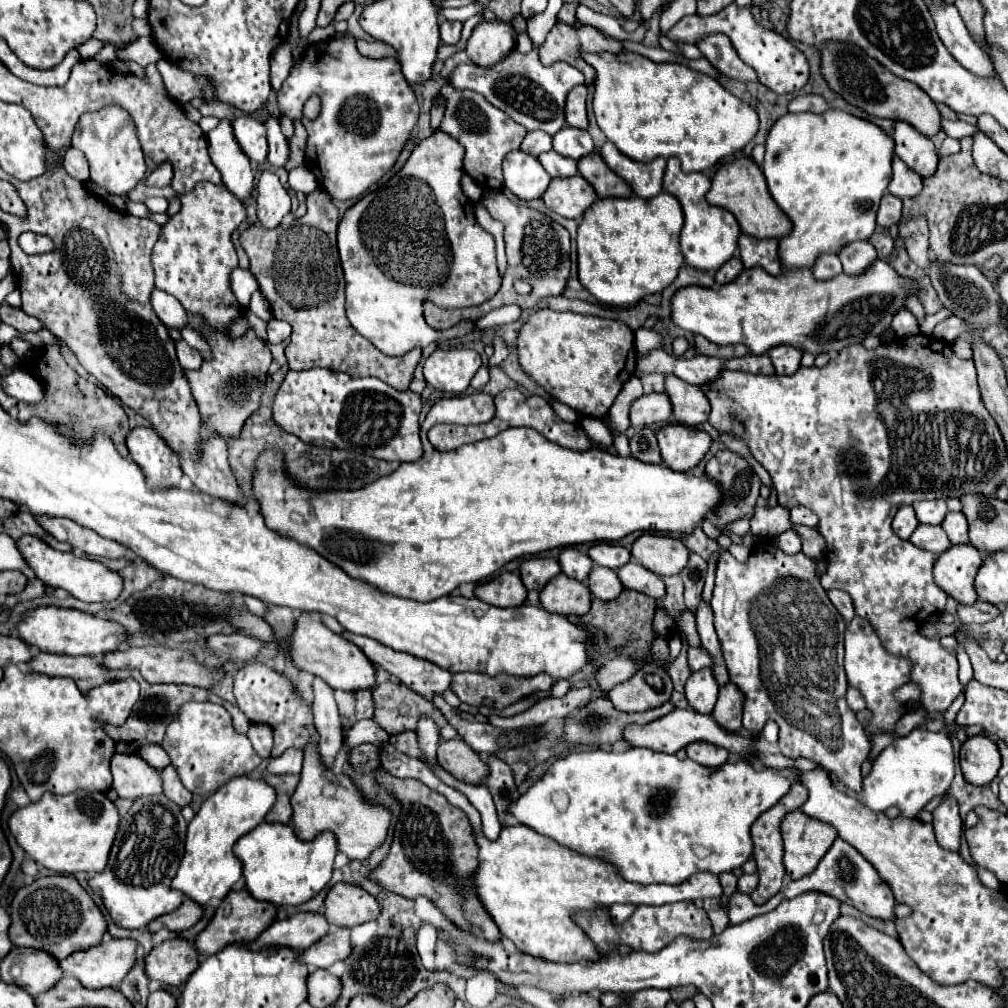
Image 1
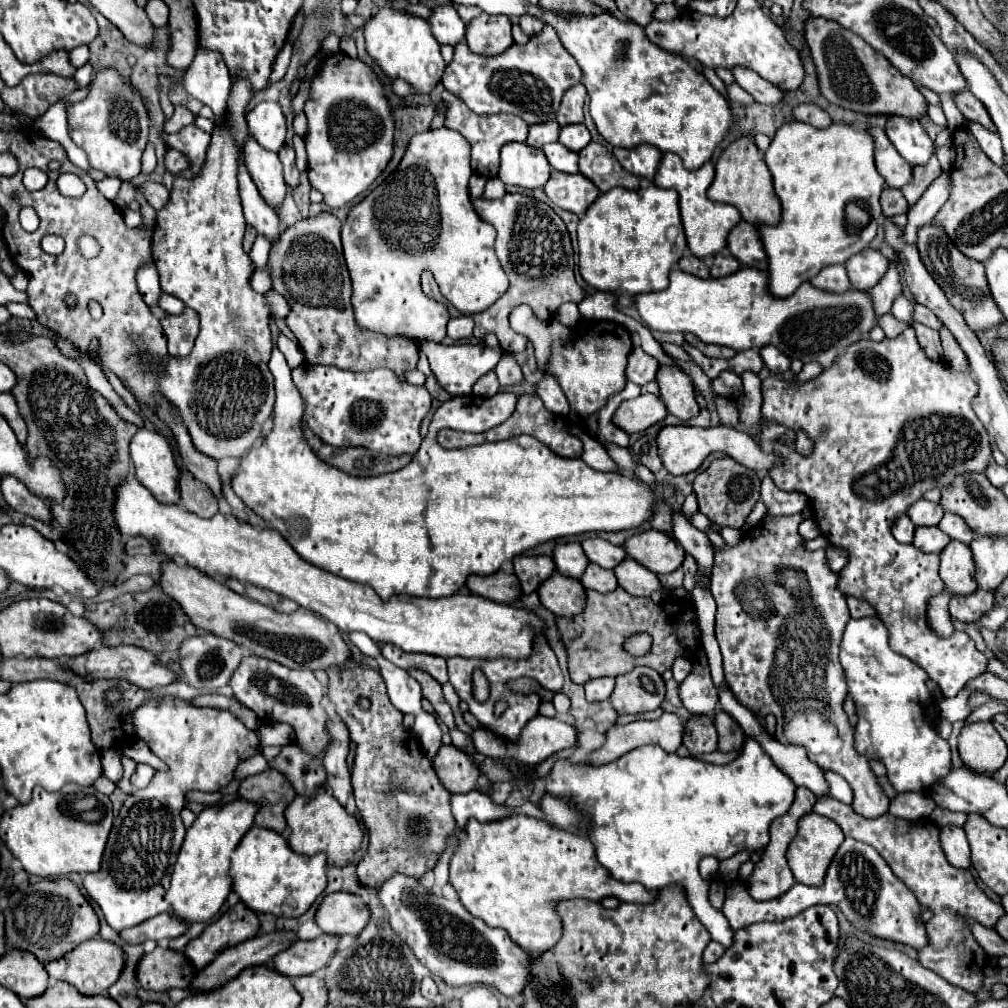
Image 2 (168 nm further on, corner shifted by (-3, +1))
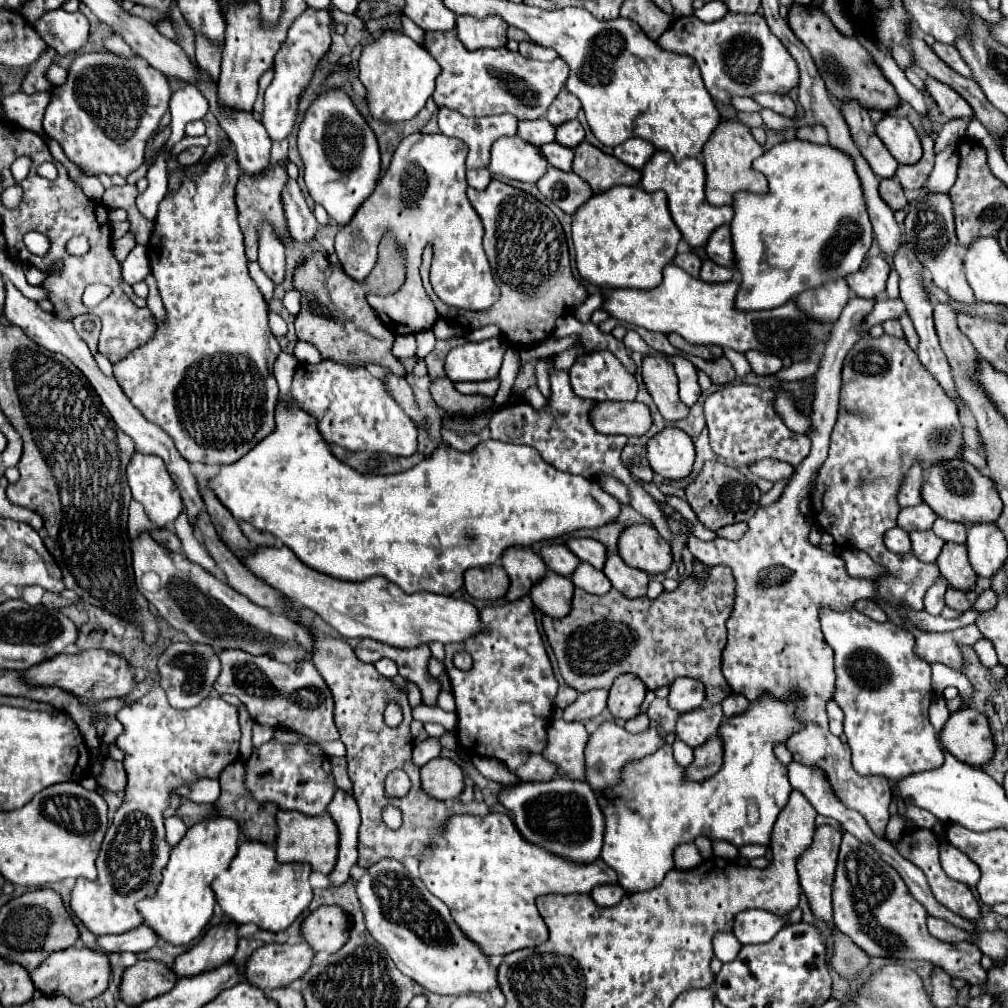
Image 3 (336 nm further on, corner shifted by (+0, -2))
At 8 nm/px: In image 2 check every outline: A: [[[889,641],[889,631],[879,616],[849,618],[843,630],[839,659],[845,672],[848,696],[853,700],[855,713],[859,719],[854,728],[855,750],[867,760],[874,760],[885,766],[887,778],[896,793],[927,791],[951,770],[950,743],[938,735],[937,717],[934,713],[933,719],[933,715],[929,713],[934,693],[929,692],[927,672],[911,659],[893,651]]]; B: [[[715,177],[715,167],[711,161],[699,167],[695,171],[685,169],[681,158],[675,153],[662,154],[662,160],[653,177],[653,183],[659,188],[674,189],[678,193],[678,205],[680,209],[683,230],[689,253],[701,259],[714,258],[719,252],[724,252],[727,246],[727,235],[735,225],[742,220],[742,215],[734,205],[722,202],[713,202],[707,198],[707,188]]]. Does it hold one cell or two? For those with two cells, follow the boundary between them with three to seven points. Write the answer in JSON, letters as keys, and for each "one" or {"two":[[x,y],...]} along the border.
{"A":"one","B":"one"}

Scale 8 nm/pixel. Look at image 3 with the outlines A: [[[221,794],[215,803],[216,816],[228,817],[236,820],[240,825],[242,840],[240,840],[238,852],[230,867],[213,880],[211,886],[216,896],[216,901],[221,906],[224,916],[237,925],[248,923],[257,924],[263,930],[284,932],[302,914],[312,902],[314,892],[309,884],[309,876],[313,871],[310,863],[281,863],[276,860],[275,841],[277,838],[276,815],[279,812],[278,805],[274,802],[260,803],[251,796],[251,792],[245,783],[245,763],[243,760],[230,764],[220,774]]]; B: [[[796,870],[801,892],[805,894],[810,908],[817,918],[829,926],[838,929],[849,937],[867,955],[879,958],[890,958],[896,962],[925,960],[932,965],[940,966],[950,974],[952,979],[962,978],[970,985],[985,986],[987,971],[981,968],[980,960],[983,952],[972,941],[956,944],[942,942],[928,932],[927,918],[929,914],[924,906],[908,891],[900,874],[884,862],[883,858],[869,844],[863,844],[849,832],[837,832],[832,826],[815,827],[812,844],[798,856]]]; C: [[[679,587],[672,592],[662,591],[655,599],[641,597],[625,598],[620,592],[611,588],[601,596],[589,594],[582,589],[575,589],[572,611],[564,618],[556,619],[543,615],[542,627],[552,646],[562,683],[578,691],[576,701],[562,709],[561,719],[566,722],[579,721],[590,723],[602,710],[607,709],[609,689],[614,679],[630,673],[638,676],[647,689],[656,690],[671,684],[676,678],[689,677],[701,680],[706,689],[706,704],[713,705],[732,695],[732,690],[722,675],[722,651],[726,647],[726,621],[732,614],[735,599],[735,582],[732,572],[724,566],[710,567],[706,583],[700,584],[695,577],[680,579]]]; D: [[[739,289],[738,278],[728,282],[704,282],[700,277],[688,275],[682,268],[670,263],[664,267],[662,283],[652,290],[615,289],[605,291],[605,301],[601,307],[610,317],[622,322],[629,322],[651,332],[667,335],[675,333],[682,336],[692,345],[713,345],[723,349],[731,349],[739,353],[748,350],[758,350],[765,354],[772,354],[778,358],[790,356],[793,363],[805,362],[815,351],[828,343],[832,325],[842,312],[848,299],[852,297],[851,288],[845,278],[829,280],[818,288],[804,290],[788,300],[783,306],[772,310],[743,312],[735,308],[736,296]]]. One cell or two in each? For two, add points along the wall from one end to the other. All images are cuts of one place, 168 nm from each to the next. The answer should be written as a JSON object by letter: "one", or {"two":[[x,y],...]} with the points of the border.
{"A":{"two":[[242,838],[258,839],[273,846]]},"B":{"two":[[843,833],[838,846],[831,889],[833,925]]},"C":{"two":[[608,689],[593,688],[579,693]]},"D":{"two":[[795,298],[796,304],[804,312],[814,318],[832,323]]}}

